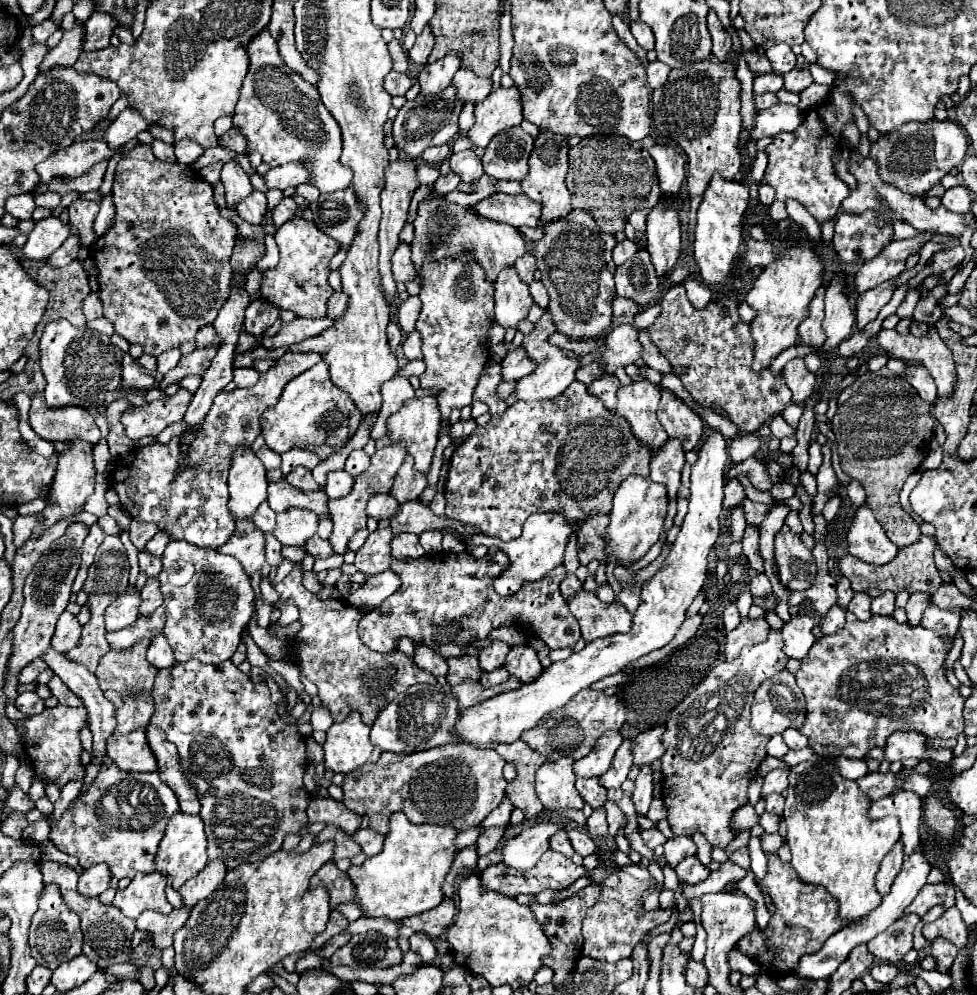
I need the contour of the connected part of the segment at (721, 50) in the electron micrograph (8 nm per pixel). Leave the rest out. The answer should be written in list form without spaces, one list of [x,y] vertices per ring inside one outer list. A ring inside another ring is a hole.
[[[710,9],[708,13],[708,31],[712,35],[712,53],[720,59],[720,61],[726,61],[730,57],[730,49],[732,49],[732,39],[730,39],[730,33],[726,31],[726,27],[720,23],[720,19],[716,17],[714,9]]]

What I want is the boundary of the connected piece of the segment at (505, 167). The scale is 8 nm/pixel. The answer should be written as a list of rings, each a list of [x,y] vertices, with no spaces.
[[[510,127],[500,131],[482,157],[486,175],[506,181],[522,181],[528,175],[528,155],[534,147],[534,139],[522,131],[522,127]]]

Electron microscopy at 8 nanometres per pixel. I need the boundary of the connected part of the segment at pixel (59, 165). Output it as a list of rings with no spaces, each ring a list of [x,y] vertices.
[[[80,141],[80,143],[74,143],[72,147],[66,147],[64,151],[56,151],[56,155],[50,155],[46,161],[38,163],[36,171],[40,181],[46,185],[54,177],[74,179],[84,175],[94,163],[102,159],[112,159],[122,148],[123,146],[117,150],[111,149],[104,141]]]

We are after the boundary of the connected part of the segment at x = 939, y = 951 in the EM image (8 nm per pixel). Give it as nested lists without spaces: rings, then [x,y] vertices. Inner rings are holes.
[[[936,939],[932,941],[930,947],[932,947],[930,955],[936,959],[936,971],[946,973],[958,955],[958,949],[952,943],[948,943],[948,939]]]

